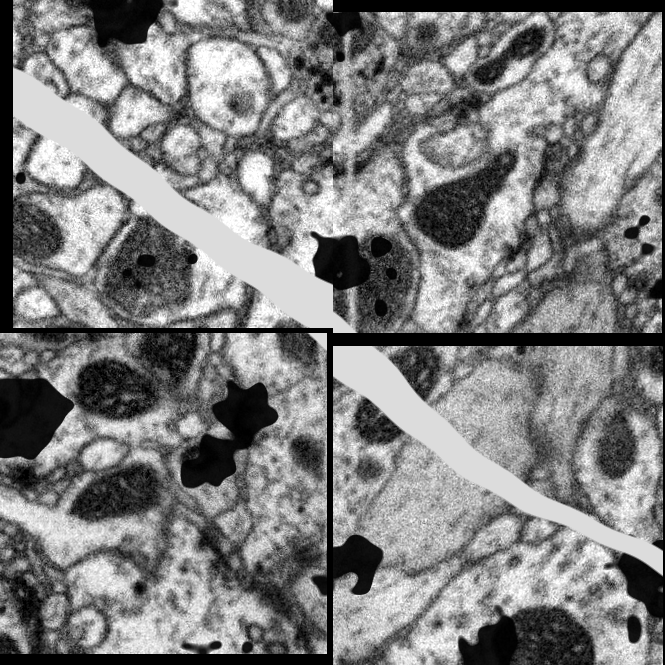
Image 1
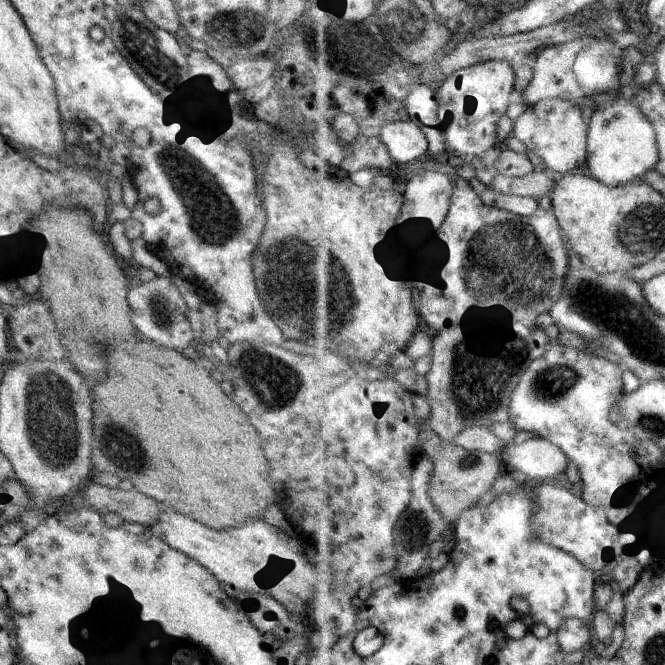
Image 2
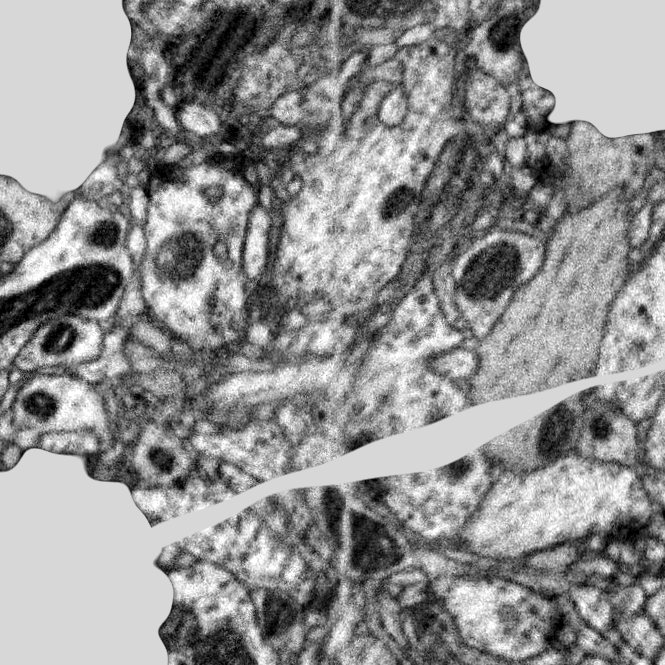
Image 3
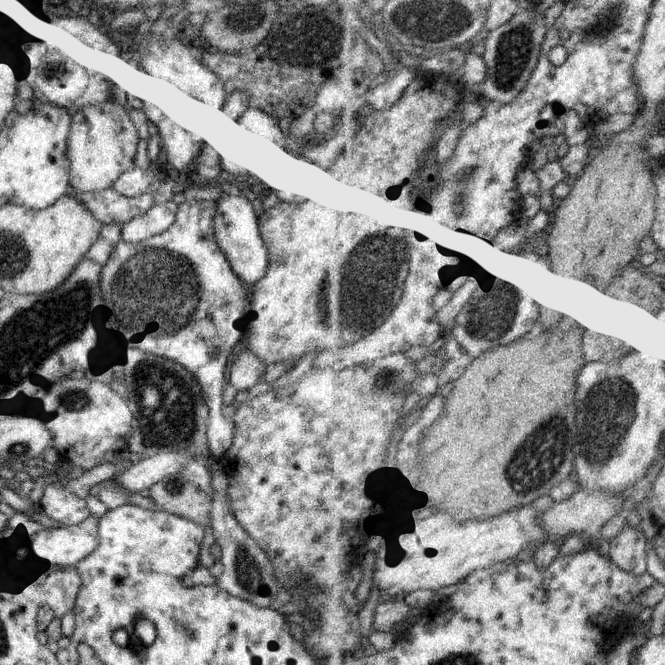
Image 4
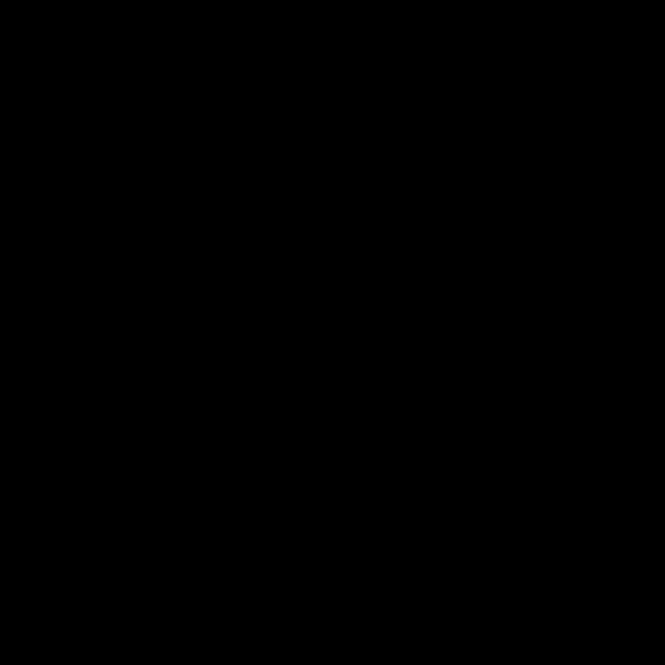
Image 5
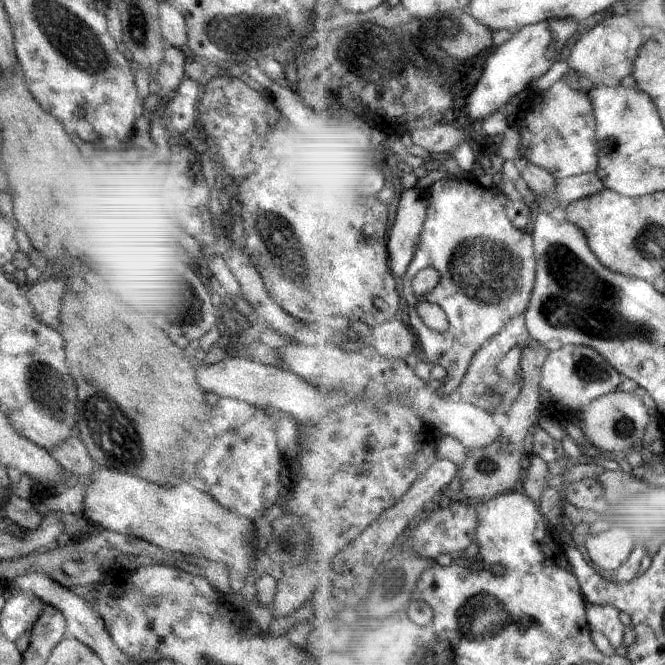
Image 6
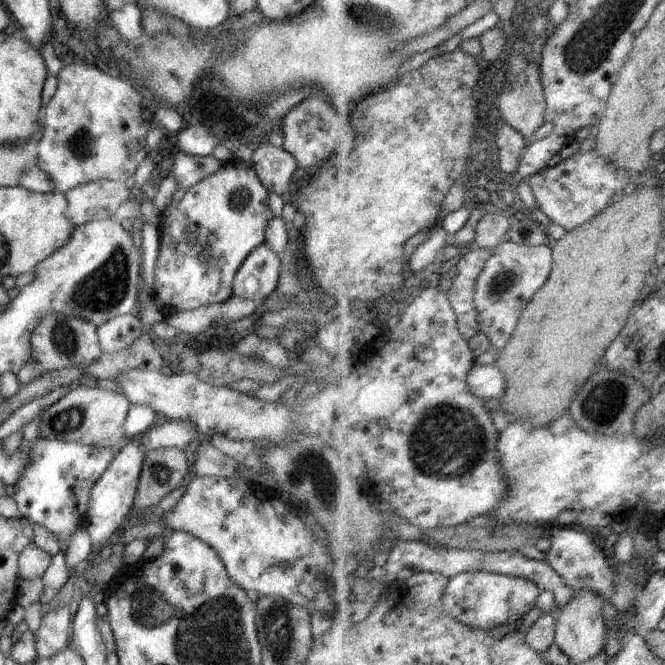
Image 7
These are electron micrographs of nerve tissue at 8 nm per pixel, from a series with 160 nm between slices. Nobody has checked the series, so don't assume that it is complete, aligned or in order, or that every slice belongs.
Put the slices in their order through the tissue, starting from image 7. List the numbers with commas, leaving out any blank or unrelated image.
7, 3, 6, 4, 2, 1

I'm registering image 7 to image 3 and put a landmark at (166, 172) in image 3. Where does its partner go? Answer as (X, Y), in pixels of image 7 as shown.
(173, 190)

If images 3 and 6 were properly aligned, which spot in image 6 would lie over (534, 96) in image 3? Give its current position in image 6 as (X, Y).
(120, 122)

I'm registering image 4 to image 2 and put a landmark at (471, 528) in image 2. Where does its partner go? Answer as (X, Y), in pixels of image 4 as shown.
(185, 544)

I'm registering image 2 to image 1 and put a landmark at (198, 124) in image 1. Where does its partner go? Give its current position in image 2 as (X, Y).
(490, 147)

